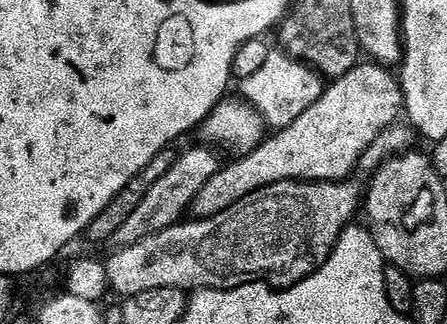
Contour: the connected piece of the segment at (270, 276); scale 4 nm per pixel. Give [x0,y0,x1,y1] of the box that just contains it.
[106,179,362,298]

